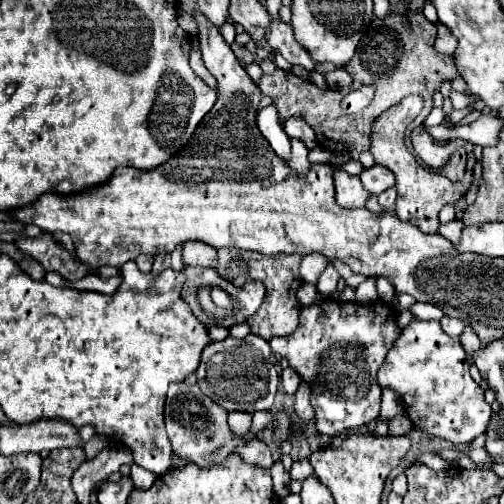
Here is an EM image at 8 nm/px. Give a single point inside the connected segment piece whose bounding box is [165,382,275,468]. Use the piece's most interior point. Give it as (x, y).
(197, 427)

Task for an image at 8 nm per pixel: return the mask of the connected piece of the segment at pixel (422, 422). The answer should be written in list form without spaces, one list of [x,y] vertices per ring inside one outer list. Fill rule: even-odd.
[[[411,320],[409,326],[401,332],[393,348],[389,350],[381,370],[379,370],[379,384],[385,388],[393,388],[405,406],[407,416],[411,418],[413,426],[419,430],[425,430],[431,436],[451,440],[453,444],[469,444],[479,434],[485,432],[489,418],[491,418],[491,406],[485,402],[481,386],[471,378],[469,374],[469,362],[467,354],[459,342],[459,338],[451,338],[443,332],[439,322],[423,322],[423,320]]]

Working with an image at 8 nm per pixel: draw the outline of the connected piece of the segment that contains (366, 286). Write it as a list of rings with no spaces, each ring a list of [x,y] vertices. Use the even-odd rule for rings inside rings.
[[[365,280],[359,284],[359,288],[355,290],[355,302],[357,304],[373,304],[377,300],[377,288],[375,288],[375,280]]]

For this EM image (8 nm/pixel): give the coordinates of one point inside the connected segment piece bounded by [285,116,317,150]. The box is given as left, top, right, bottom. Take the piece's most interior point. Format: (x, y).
(296, 127)

